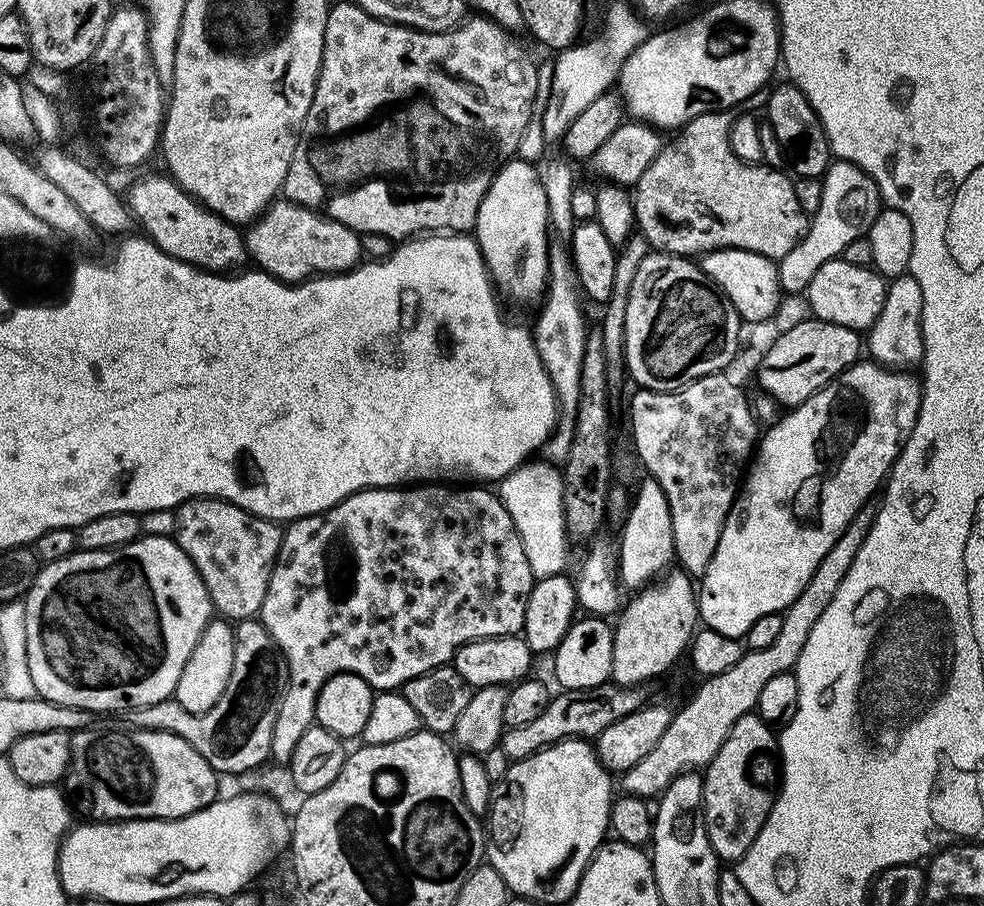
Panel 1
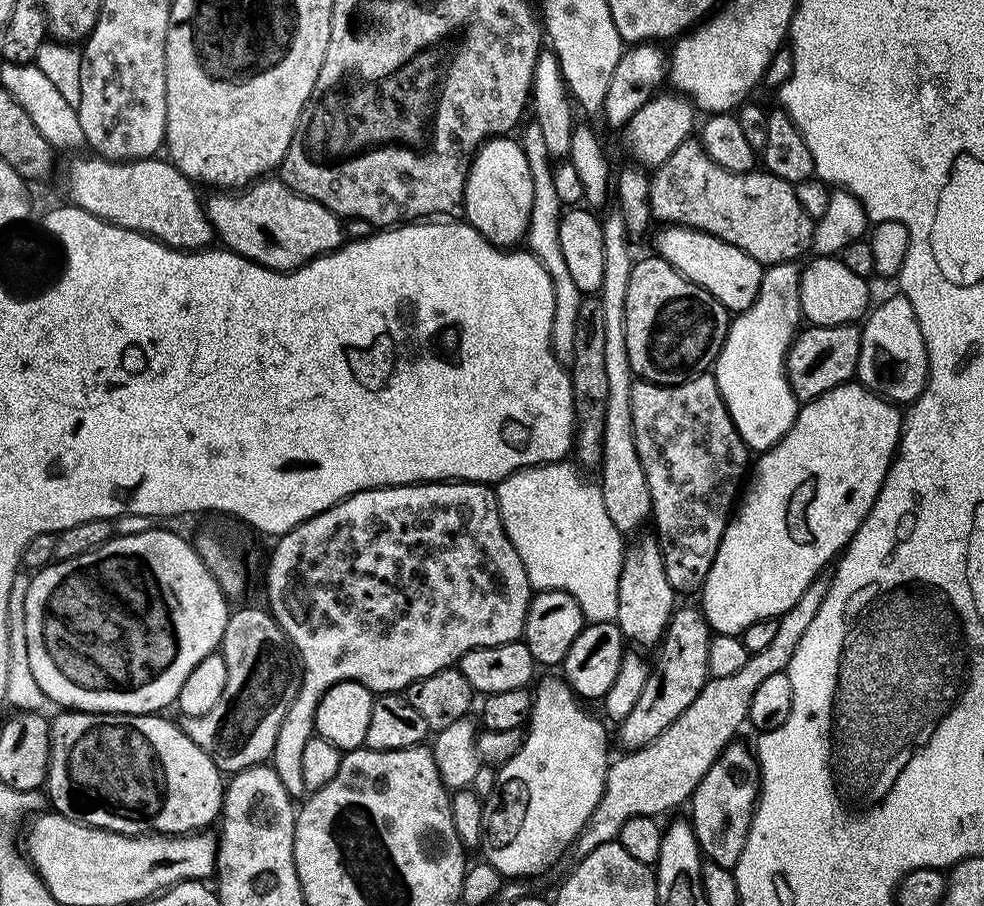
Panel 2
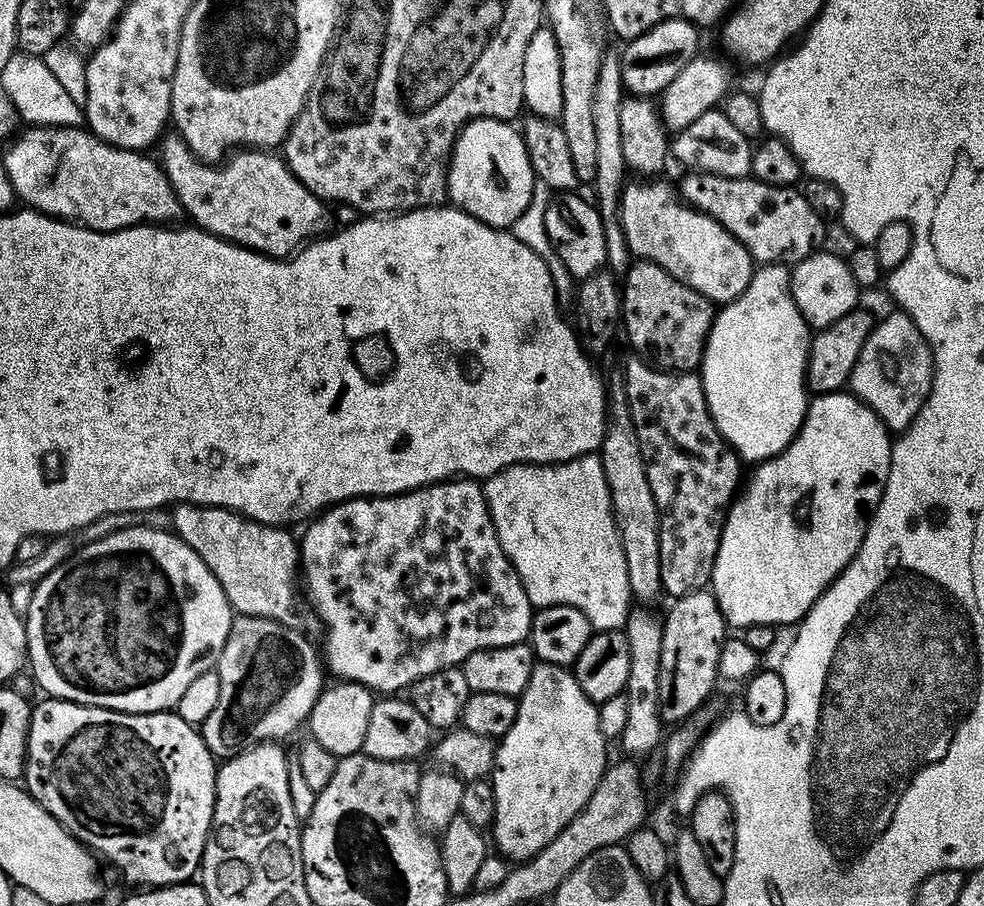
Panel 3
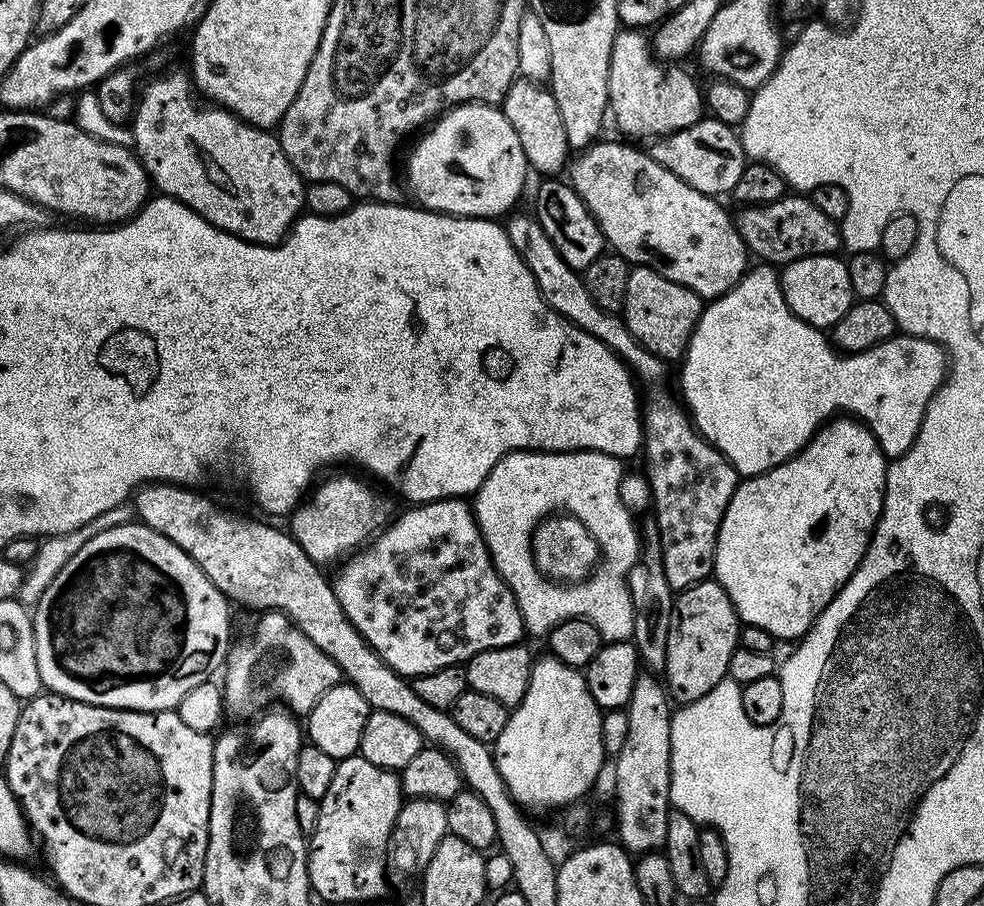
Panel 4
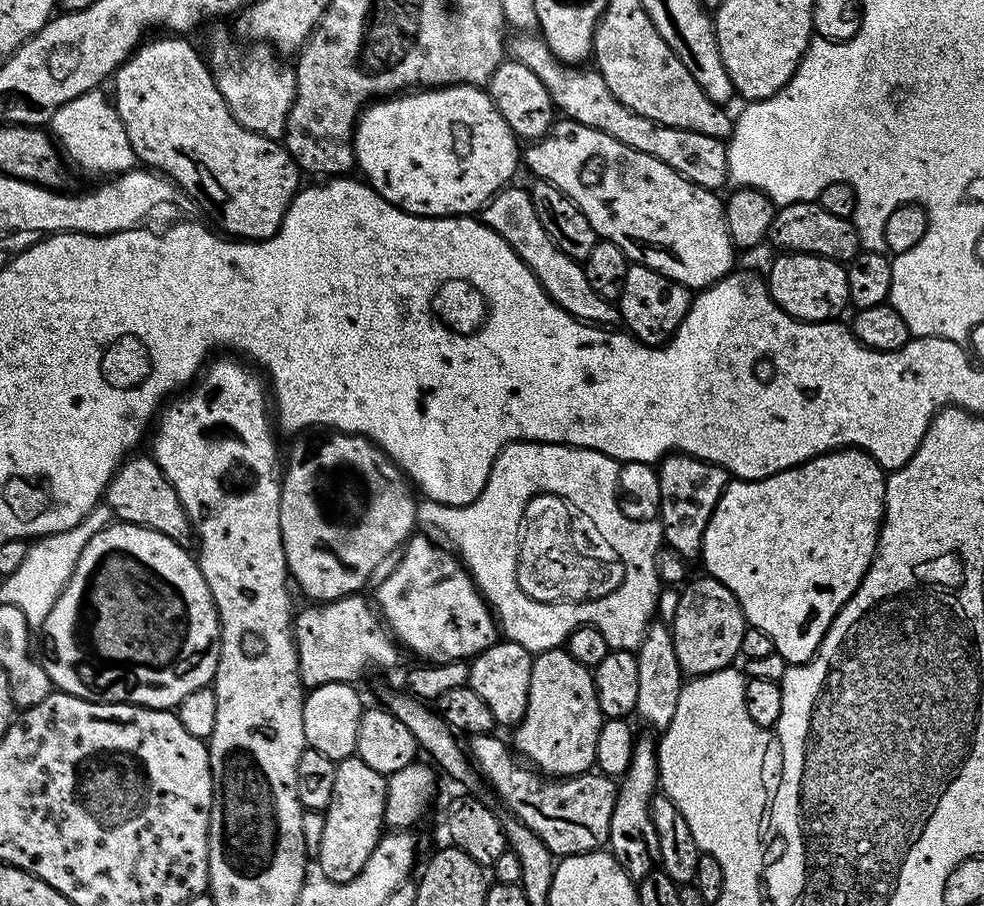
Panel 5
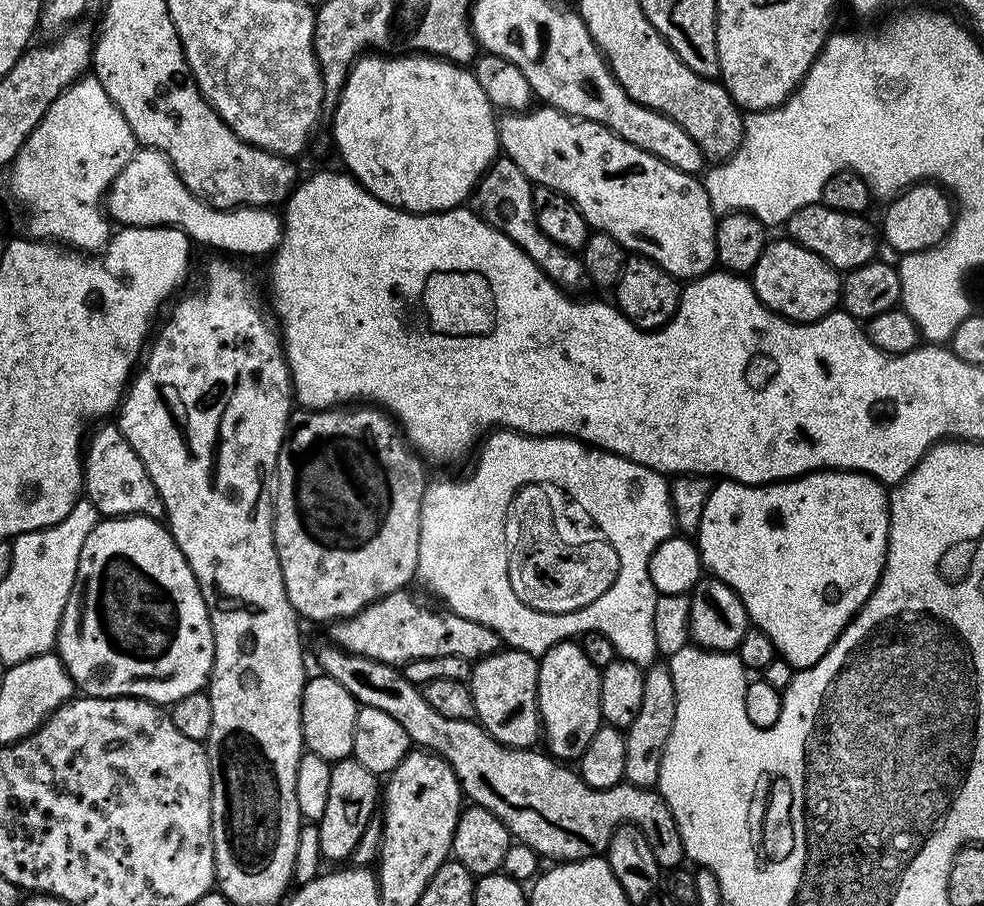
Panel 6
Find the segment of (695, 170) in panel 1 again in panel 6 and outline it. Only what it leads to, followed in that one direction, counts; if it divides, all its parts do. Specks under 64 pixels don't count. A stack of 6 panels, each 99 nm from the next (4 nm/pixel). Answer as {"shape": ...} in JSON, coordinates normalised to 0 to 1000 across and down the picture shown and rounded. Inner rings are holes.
{"shape":[[[835,224],[820,225],[807,236],[799,245],[800,264],[813,269],[819,276],[831,280],[840,289],[845,296],[860,301],[865,296],[876,294],[884,289],[890,281],[890,265],[892,269],[892,256],[886,253],[883,240],[868,234],[857,234],[856,232],[843,232]]]}

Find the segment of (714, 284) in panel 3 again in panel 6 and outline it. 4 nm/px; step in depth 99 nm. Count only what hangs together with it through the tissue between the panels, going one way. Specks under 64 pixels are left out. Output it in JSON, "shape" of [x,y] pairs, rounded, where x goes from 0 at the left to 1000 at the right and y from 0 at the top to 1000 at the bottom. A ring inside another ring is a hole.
{"shape":[[[545,117],[536,124],[516,124],[507,129],[506,140],[511,171],[520,177],[542,204],[561,208],[581,220],[599,253],[620,258],[639,279],[655,283],[695,311],[702,311],[729,295],[730,238],[722,227],[714,202],[704,191],[694,190],[665,174],[657,166],[625,150],[619,141],[602,132],[576,128],[560,117]]]}

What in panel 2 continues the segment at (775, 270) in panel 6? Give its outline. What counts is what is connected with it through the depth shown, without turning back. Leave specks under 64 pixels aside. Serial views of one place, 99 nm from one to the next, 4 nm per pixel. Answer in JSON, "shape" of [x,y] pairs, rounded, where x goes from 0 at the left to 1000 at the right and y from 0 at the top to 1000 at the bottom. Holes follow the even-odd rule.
{"shape":[[[830,281],[828,286],[821,292],[818,290],[813,301],[813,342],[816,352],[830,362],[870,358],[873,349],[877,350],[884,340],[883,310],[867,302],[850,283]]]}

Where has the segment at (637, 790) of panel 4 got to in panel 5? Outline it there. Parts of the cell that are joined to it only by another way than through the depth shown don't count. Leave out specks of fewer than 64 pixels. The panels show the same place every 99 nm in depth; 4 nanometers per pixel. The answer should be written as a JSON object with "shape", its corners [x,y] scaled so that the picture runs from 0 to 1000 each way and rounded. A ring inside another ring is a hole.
{"shape":[[[647,816],[640,845],[628,861],[624,894],[620,898],[617,939],[636,960],[641,971],[649,974],[668,957],[671,948],[669,916],[663,906],[663,880],[668,877],[671,864],[671,836],[666,816]]]}

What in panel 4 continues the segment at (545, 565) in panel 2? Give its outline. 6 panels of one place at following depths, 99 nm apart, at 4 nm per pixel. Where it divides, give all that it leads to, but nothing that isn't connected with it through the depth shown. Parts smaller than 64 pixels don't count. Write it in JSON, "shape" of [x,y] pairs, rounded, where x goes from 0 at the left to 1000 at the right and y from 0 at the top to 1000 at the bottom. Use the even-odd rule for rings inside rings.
{"shape":[[[519,499],[514,501],[502,514],[502,519],[498,519],[498,523],[490,532],[490,536],[482,544],[482,564],[484,566],[484,575],[488,582],[488,588],[492,591],[492,597],[496,604],[498,616],[502,620],[502,625],[506,629],[506,634],[514,642],[514,647],[522,656],[522,660],[526,664],[526,673],[533,683],[533,692],[536,701],[556,703],[563,691],[567,691],[576,684],[599,684],[608,695],[611,708],[621,709],[623,706],[638,706],[644,695],[644,669],[640,660],[640,651],[638,650],[637,635],[639,629],[647,623],[652,613],[652,592],[648,586],[648,578],[642,575],[642,570],[638,566],[638,561],[634,556],[630,556],[630,529],[634,525],[634,517],[629,507],[620,501],[612,501],[611,499]],[[564,566],[577,566],[589,577],[595,578],[596,585],[603,591],[610,603],[618,600],[618,610],[616,608],[612,614],[612,621],[605,628],[597,639],[590,640],[588,643],[568,643],[559,639],[551,638],[550,631],[545,627],[544,616],[541,613],[541,592],[545,587],[545,582],[549,575]]]}

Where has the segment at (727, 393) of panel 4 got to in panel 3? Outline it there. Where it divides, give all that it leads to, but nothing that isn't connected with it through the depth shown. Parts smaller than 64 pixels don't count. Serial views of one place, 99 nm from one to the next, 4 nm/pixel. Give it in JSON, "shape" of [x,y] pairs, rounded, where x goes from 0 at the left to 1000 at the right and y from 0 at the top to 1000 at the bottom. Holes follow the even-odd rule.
{"shape":[[[795,291],[769,295],[755,325],[727,345],[709,414],[715,423],[720,456],[726,470],[737,491],[745,494],[753,509],[771,510],[790,503],[815,470],[823,445],[823,429],[819,423],[822,379],[823,360],[807,333],[805,307],[802,297]],[[907,342],[899,353],[895,352],[887,362],[884,373],[880,373],[880,382],[876,382],[876,391],[866,409],[864,432],[894,458],[894,464],[902,471],[903,478],[914,479],[925,470],[925,466],[941,444],[947,425],[947,412],[947,385],[932,368],[929,355],[920,344]]]}

